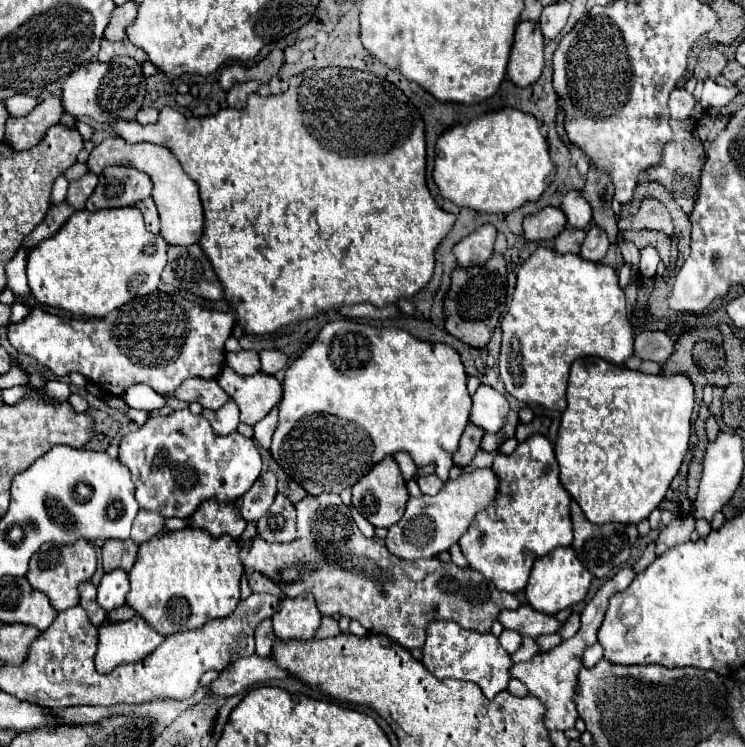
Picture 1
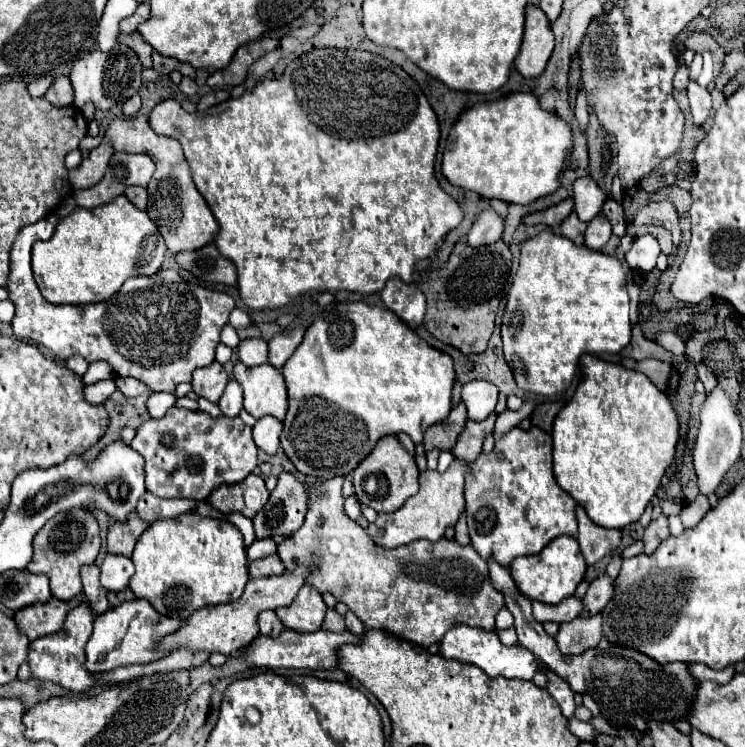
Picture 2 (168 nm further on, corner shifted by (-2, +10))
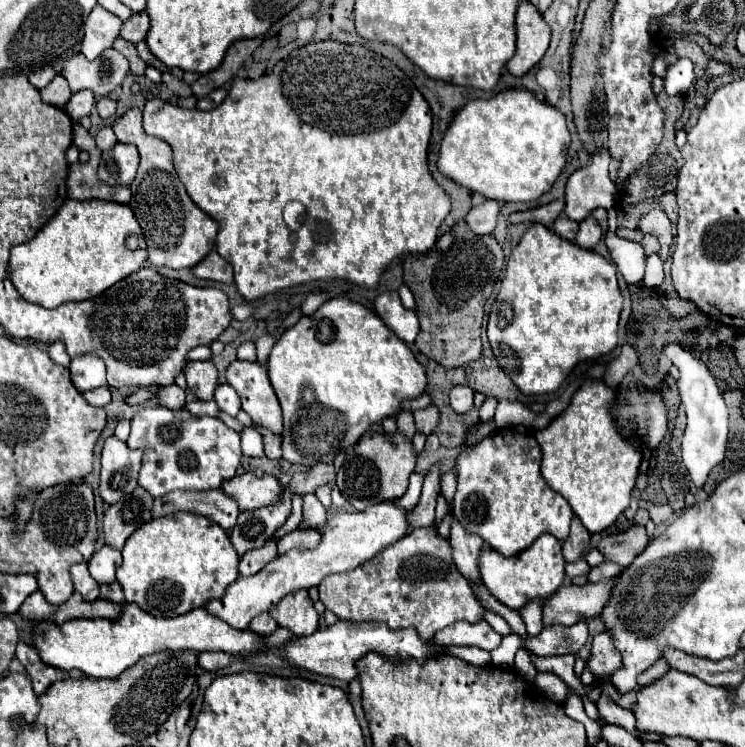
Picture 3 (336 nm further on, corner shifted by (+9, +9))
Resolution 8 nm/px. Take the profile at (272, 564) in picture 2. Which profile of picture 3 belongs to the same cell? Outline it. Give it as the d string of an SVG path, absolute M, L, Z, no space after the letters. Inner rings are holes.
M269 540L263 548L245 552L245 554L241 556L239 574L241 574L241 576L253 576L253 574L257 574L259 570L263 570L275 556L277 556L277 546L275 546L273 540Z

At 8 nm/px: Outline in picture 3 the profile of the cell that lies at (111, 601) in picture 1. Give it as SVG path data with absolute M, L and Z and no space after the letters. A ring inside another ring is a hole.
M103 546L99 552L91 556L89 572L99 584L109 584L115 582L115 572L121 566L121 552L113 550L111 546Z

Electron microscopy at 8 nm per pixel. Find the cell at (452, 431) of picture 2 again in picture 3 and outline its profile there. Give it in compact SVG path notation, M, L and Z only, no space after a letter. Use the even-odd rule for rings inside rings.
M429 406L425 410L415 410L413 418L415 418L415 428L417 432L423 432L425 436L429 436L437 426L439 426L439 408L437 406Z

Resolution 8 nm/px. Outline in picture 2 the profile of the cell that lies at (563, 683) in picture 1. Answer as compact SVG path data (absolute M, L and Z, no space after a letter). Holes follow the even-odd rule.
M540 669L546 673L548 677L548 693L558 701L564 717L574 717L574 711L576 711L576 703L574 703L574 693L570 689L570 685L566 681L562 681L560 677L556 677L556 673L552 671L546 671L546 669Z

